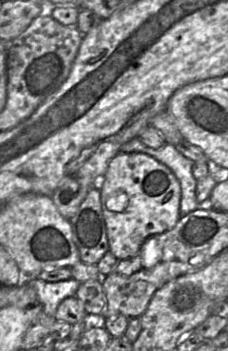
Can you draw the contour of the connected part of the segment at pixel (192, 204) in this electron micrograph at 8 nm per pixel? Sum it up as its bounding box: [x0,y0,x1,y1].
[120,138,200,217]

